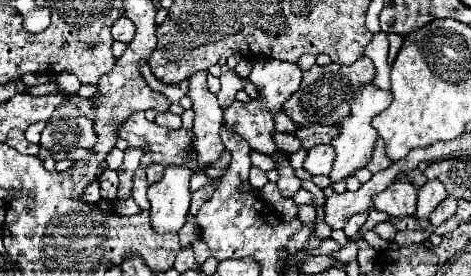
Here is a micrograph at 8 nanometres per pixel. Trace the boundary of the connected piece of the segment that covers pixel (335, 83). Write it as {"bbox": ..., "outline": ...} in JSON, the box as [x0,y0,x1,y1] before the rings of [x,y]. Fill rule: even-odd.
{"bbox":[283,57,375,127],"outline":[[[363,57],[353,65],[341,67],[331,63],[329,67],[321,67],[321,65],[313,65],[309,71],[303,73],[303,83],[299,87],[299,91],[295,91],[295,95],[291,95],[291,99],[283,105],[283,111],[299,125],[299,127],[307,127],[307,125],[337,125],[343,119],[351,117],[351,103],[355,99],[355,95],[359,93],[359,89],[367,83],[371,83],[375,77],[375,67],[373,61]]]}

